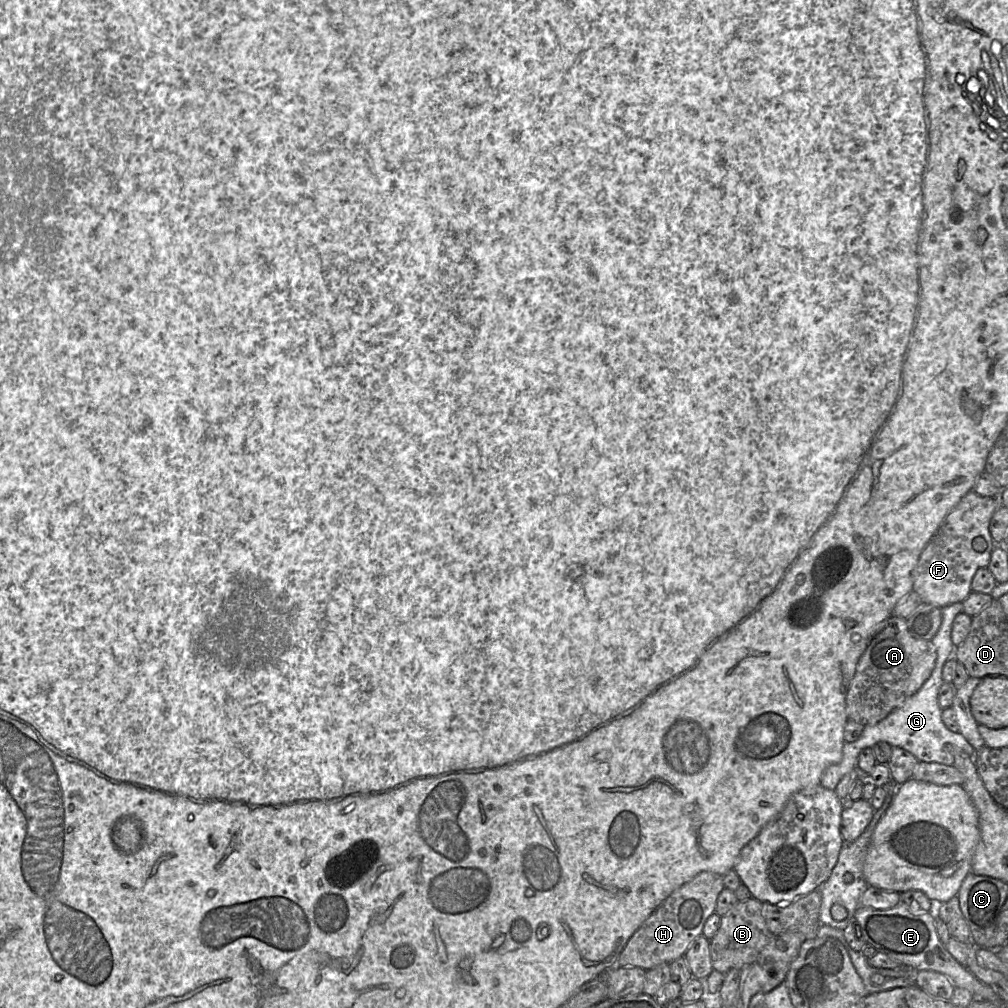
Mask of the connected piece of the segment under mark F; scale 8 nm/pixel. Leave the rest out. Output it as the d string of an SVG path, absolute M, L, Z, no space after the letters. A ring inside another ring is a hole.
M972 490L947 515L922 551L913 571L913 591L919 595L922 604L943 608L954 603L962 603L972 592L971 582L976 571L987 568L991 553L996 547L989 525L999 506L999 498L982 497ZM977 537L982 537L987 542L987 549L982 553L973 549L973 541Z

